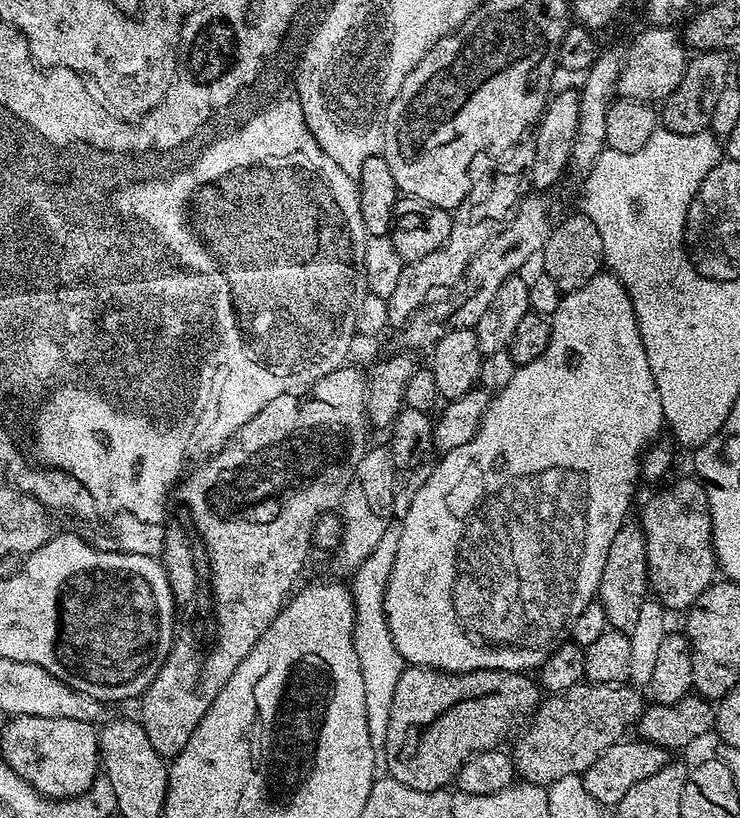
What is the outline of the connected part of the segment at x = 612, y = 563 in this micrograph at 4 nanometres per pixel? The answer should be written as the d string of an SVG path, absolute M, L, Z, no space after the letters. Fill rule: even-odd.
M625 522L610 542L606 566L602 566L598 603L606 610L609 629L629 634L638 622L639 610L650 592L650 569L644 530L636 522Z

